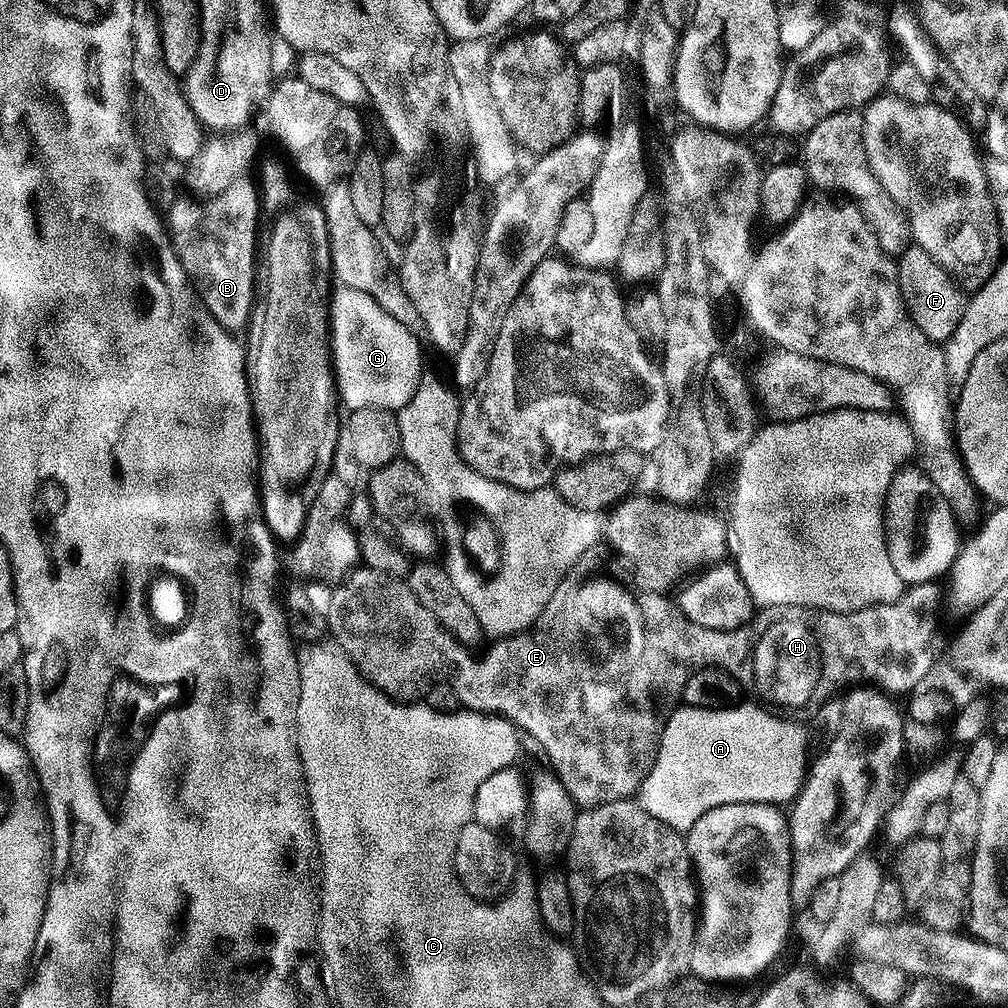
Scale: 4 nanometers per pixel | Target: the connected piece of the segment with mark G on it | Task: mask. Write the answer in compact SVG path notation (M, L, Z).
M337 287L330 304L330 360L334 365L334 384L338 396L344 399L345 409L353 408L386 408L401 410L411 400L418 388L422 375L420 368L421 341L402 326L370 294L353 288Z

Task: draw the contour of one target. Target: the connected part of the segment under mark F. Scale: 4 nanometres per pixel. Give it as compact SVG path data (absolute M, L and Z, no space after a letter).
M910 246L906 251L900 253L898 257L898 275L900 277L900 289L904 295L904 304L912 316L912 320L926 334L926 338L937 342L947 342L954 334L958 322L964 313L966 303L965 293L961 285L953 277L948 275L948 271L926 250Z

